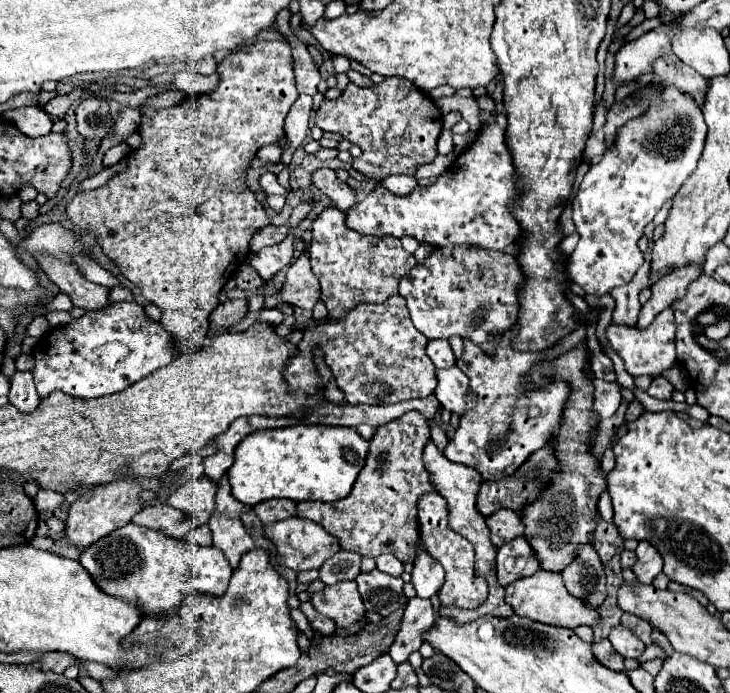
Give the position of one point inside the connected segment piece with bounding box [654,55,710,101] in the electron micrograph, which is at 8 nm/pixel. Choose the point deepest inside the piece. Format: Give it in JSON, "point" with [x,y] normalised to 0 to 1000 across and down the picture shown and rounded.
{"point":[919,101]}

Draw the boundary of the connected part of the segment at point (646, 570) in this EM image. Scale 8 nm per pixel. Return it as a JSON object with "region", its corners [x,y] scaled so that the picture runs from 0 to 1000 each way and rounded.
{"region":[[[877,781],[871,801],[874,801],[874,810],[866,818],[866,824],[874,830],[877,841],[893,841],[893,835],[907,824],[904,798],[888,781]]]}

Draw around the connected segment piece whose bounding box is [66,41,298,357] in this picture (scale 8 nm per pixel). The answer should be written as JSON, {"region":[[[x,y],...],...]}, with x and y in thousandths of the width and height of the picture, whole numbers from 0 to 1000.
{"region":[[[351,59],[334,71],[326,71],[323,76],[312,79],[301,94],[299,94],[299,108],[301,108],[301,123],[299,128],[293,128],[290,134],[279,134],[279,137],[268,137],[266,143],[252,143],[249,152],[241,152],[241,154],[230,154],[230,157],[200,157],[195,163],[195,177],[189,180],[189,192],[195,198],[195,209],[189,215],[184,215],[175,227],[173,227],[173,235],[175,241],[162,250],[159,255],[153,255],[145,267],[129,273],[129,276],[112,276],[107,278],[90,299],[90,307],[96,313],[96,319],[110,328],[112,333],[121,333],[132,342],[132,348],[137,351],[142,368],[148,374],[153,374],[159,380],[159,385],[167,391],[167,397],[181,405],[186,414],[192,414],[195,426],[219,443],[222,449],[222,472],[236,481],[236,495],[241,498],[244,512],[255,512],[255,509],[266,509],[266,506],[274,506],[277,498],[279,498],[279,489],[282,489],[282,481],[285,481],[285,457],[290,452],[290,446],[296,446],[296,440],[301,437],[299,434],[299,426],[301,420],[307,417],[307,411],[312,408],[312,403],[318,400],[318,391],[323,391],[334,377],[337,371],[342,368],[342,345],[345,339],[351,336],[351,330],[359,330],[364,325],[370,325],[370,316],[362,304],[362,299],[353,293],[351,281],[340,273],[337,267],[337,241],[342,235],[342,229],[351,224],[353,212],[362,212],[362,209],[370,209],[370,206],[378,206],[381,198],[389,195],[389,172],[400,154],[400,149],[405,146],[408,140],[408,128],[405,128],[405,120],[403,120],[403,105],[400,105],[400,97],[403,97],[403,85],[400,85],[400,76],[397,76],[397,65],[395,62],[386,62],[386,59]]]}

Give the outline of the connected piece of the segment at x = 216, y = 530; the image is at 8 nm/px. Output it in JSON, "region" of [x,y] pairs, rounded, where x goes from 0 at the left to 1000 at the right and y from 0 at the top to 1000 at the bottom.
{"region":[[[307,685],[301,691],[299,711],[296,711],[296,740],[290,743],[285,758],[293,772],[293,789],[307,795],[318,821],[326,818],[332,798],[348,789],[345,775],[340,772],[334,755],[329,752],[329,746],[340,737],[342,737],[340,729],[318,717],[312,688]]]}

